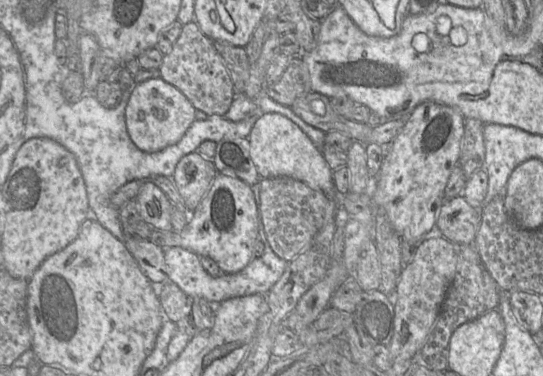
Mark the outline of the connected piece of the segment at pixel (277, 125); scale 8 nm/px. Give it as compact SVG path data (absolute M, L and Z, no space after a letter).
M279 113L263 114L248 137L250 155L260 178L290 177L328 196L335 193L333 172L309 137L294 122Z

